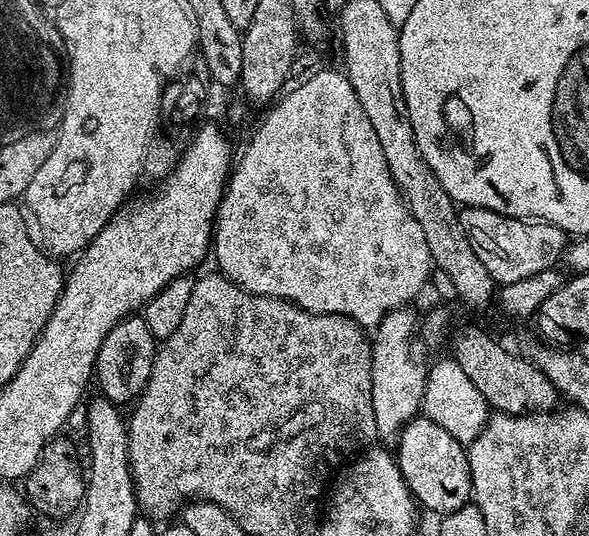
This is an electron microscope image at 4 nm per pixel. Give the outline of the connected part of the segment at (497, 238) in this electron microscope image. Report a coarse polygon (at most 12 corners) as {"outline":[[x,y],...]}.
{"outline":[[481,207],[462,233],[493,284],[561,262],[561,227]]}

